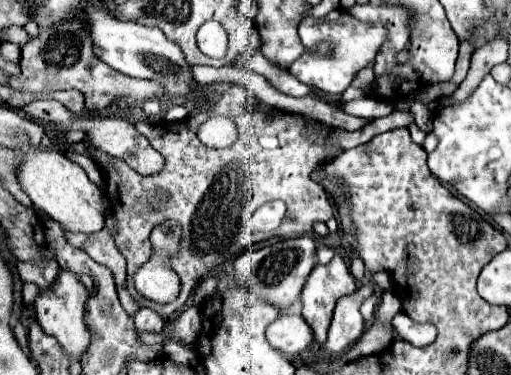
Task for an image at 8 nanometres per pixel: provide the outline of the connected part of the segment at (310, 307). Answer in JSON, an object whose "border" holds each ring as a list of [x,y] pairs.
{"border":[[[336,255],[332,259],[332,265],[316,265],[314,267],[314,271],[310,273],[310,277],[302,289],[302,317],[310,325],[310,329],[314,333],[314,341],[318,345],[324,345],[324,341],[326,341],[326,333],[328,333],[328,327],[332,321],[332,311],[334,311],[336,301],[342,295],[354,293],[354,291],[356,291],[356,281],[340,255]]]}

